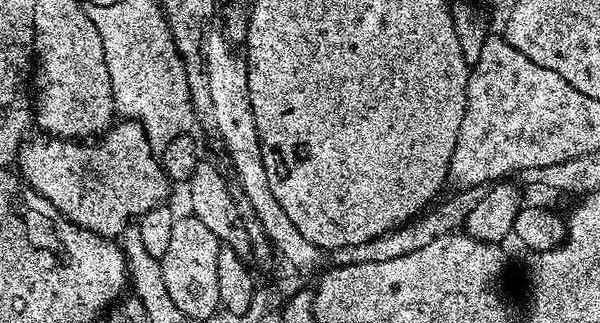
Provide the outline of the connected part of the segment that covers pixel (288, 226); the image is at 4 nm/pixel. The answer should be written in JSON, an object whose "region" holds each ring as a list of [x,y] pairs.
{"region":[[[217,28],[209,31],[207,36],[206,70],[211,84],[212,107],[215,108],[216,133],[221,133],[221,142],[229,153],[229,160],[237,172],[237,180],[241,184],[240,193],[245,194],[253,208],[252,212],[259,218],[266,236],[283,263],[290,262],[294,271],[309,272],[317,262],[319,251],[311,240],[303,240],[299,228],[283,212],[279,200],[275,200],[275,192],[271,192],[271,184],[267,180],[267,168],[263,164],[263,152],[259,144],[259,136],[255,128],[255,116],[251,112],[251,100],[247,88],[247,67],[233,50],[229,39]]]}

